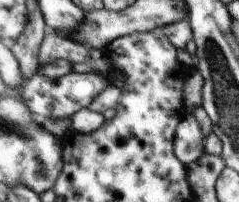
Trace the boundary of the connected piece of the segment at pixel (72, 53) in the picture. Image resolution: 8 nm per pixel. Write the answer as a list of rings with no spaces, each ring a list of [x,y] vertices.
[[[54,31],[46,33],[43,43],[40,46],[38,63],[46,65],[57,59],[64,58],[72,61],[73,64],[86,63],[90,57],[89,49],[85,45],[78,44],[68,37]]]

